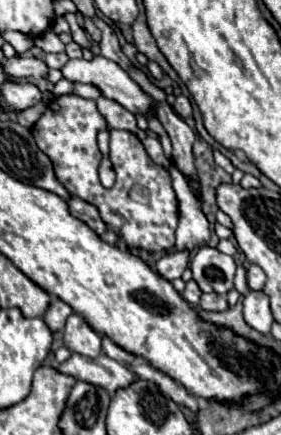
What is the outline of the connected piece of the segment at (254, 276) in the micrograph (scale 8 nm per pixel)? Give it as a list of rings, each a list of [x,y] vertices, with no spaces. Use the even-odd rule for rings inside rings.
[[[251,265],[249,269],[247,269],[247,283],[249,283],[249,287],[253,289],[253,291],[261,291],[263,289],[263,285],[265,285],[265,271],[259,267],[259,265]]]

